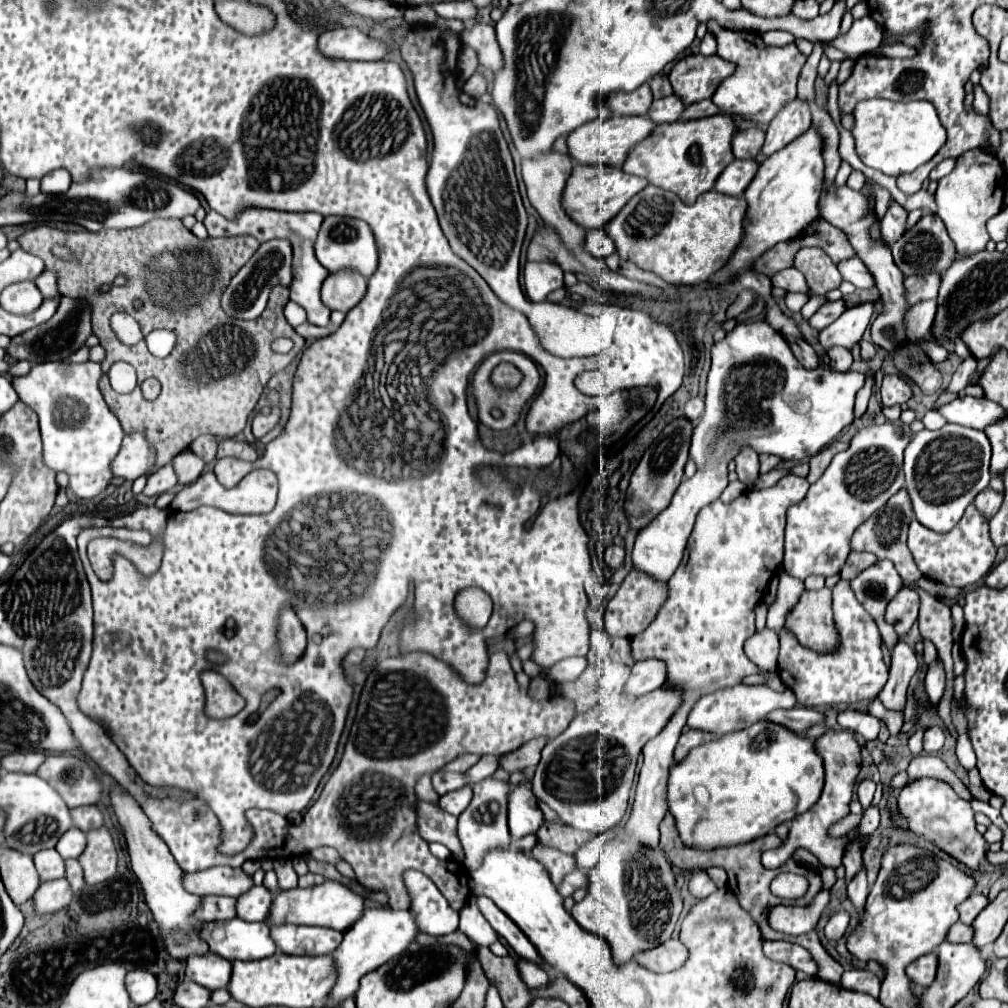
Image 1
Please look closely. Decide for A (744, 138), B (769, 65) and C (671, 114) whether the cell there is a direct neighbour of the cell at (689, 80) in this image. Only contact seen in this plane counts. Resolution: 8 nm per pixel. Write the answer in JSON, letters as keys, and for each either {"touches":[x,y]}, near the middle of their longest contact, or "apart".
{"A":"apart","B":{"touches":[728,76]},"C":{"touches":[680,99]}}

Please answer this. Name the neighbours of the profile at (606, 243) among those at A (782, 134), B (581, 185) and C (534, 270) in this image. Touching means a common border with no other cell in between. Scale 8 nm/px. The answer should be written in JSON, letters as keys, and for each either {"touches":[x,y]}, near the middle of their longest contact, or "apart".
{"A":"apart","B":{"touches":[594,228]},"C":"apart"}

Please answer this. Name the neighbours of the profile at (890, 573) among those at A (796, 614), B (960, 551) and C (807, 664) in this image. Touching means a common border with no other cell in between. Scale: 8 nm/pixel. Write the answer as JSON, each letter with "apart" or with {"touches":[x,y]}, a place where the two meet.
{"A":"apart","B":"apart","C":{"touches":[865,610]}}

